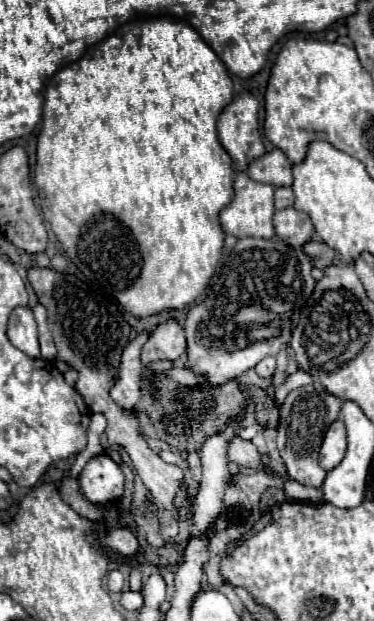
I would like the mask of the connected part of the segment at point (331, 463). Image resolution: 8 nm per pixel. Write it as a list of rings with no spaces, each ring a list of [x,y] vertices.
[[[334,420],[320,448],[320,466],[324,470],[332,470],[342,462],[344,454],[346,454],[346,428],[342,420]]]

